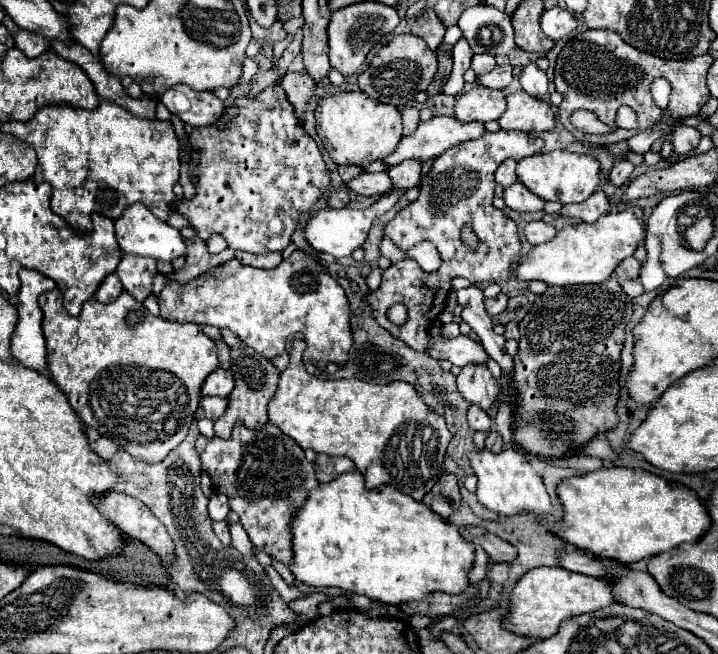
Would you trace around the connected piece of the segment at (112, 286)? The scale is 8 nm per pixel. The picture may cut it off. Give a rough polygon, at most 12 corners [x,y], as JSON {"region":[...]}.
{"region":[[113,272],[101,282],[95,298],[107,304],[123,292],[119,276]]}

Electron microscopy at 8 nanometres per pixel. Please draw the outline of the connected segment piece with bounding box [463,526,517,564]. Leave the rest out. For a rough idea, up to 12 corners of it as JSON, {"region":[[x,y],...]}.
{"region":[[467,528],[463,538],[479,544],[491,562],[513,562],[517,548],[483,528]]}

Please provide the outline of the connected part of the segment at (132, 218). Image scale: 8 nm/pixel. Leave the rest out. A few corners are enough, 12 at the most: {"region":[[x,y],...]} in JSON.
{"region":[[143,204],[115,220],[123,254],[185,258],[179,230]]}

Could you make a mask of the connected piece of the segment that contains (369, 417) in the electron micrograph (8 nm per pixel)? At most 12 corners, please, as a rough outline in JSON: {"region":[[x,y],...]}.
{"region":[[289,360],[269,422],[421,500],[451,432],[409,382]]}

